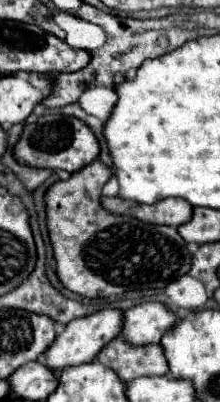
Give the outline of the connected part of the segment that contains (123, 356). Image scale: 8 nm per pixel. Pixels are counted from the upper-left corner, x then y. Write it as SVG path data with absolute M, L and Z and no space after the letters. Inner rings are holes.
M122 335L114 337L96 355L96 359L102 365L110 367L124 383L142 375L166 375L168 373L168 363L160 345L132 347L122 339Z

